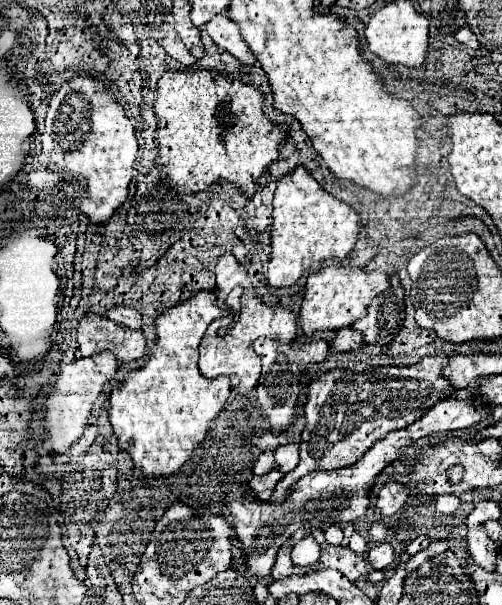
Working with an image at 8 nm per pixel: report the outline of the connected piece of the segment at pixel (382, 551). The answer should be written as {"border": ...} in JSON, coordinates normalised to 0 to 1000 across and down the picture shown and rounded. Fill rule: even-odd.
{"border":[[[763,896],[763,899],[747,899],[739,902],[735,916],[731,916],[731,926],[735,932],[747,939],[747,942],[767,942],[771,936],[779,936],[787,926],[791,926],[791,912],[783,909],[779,899]]]}

